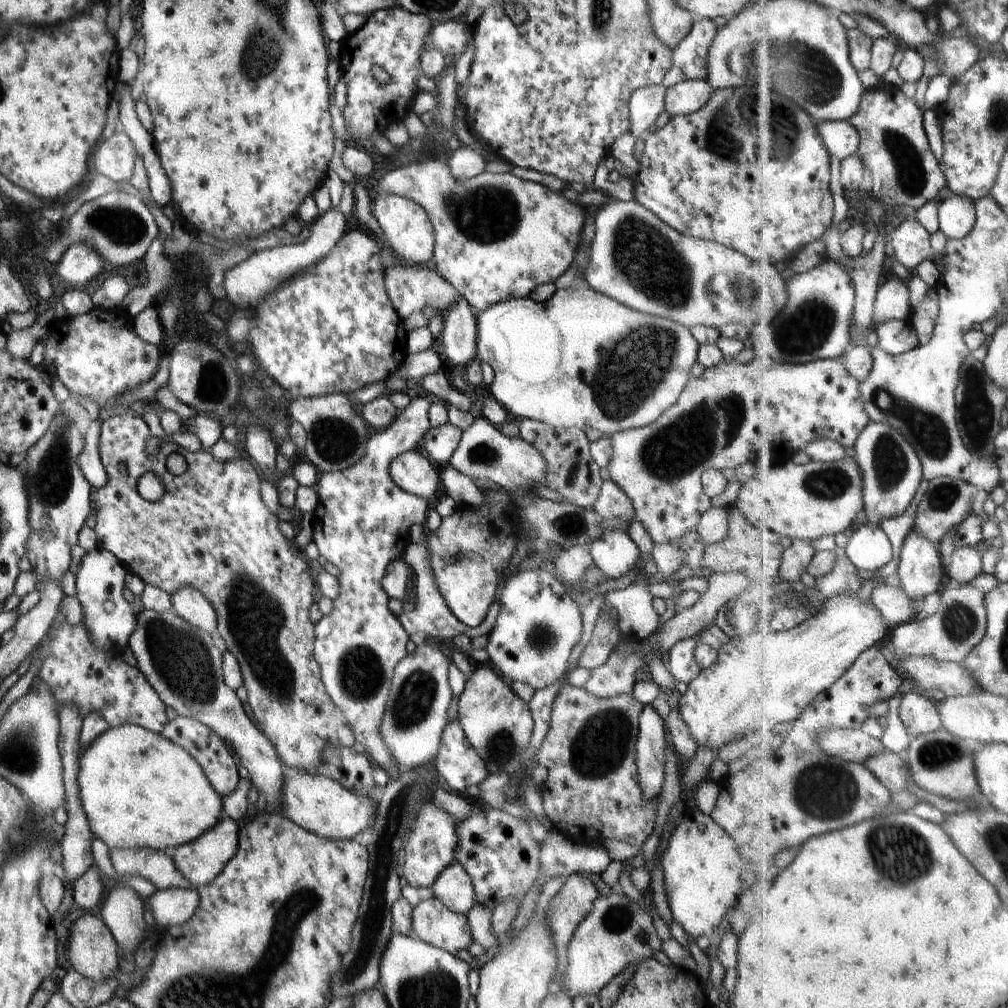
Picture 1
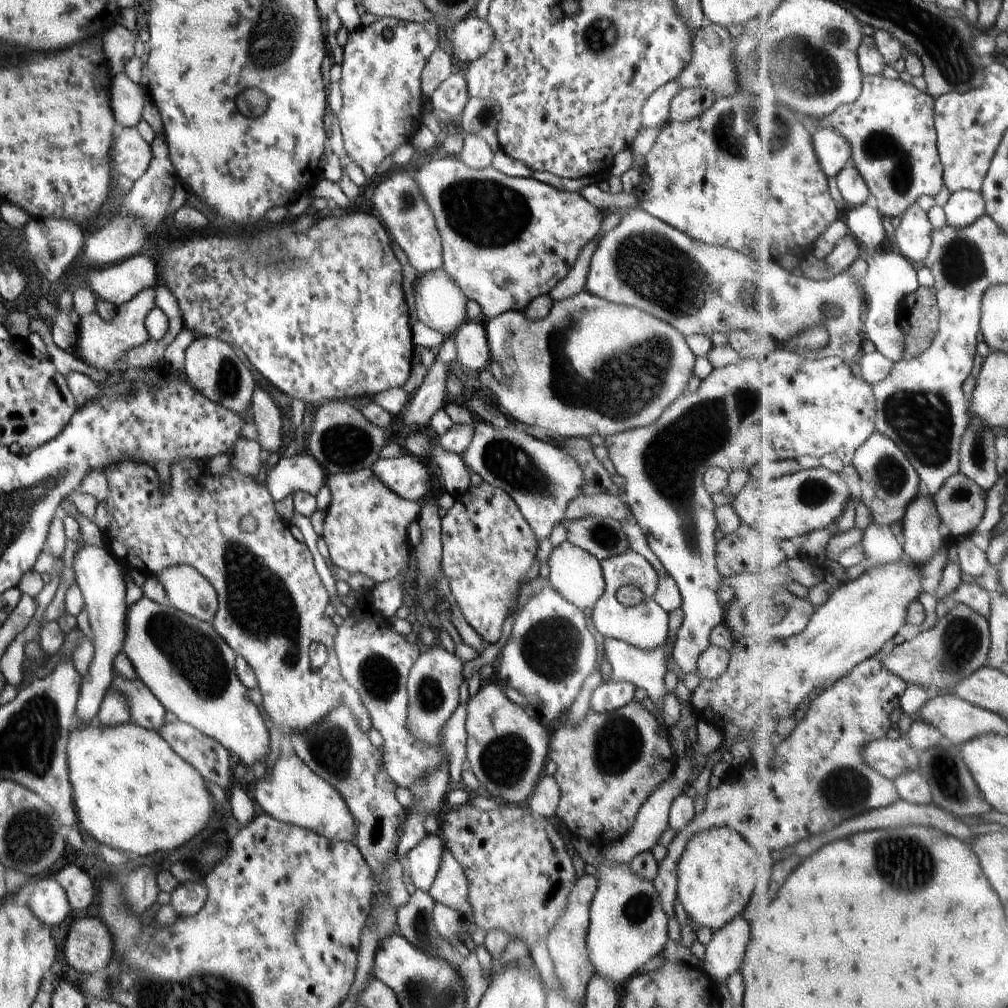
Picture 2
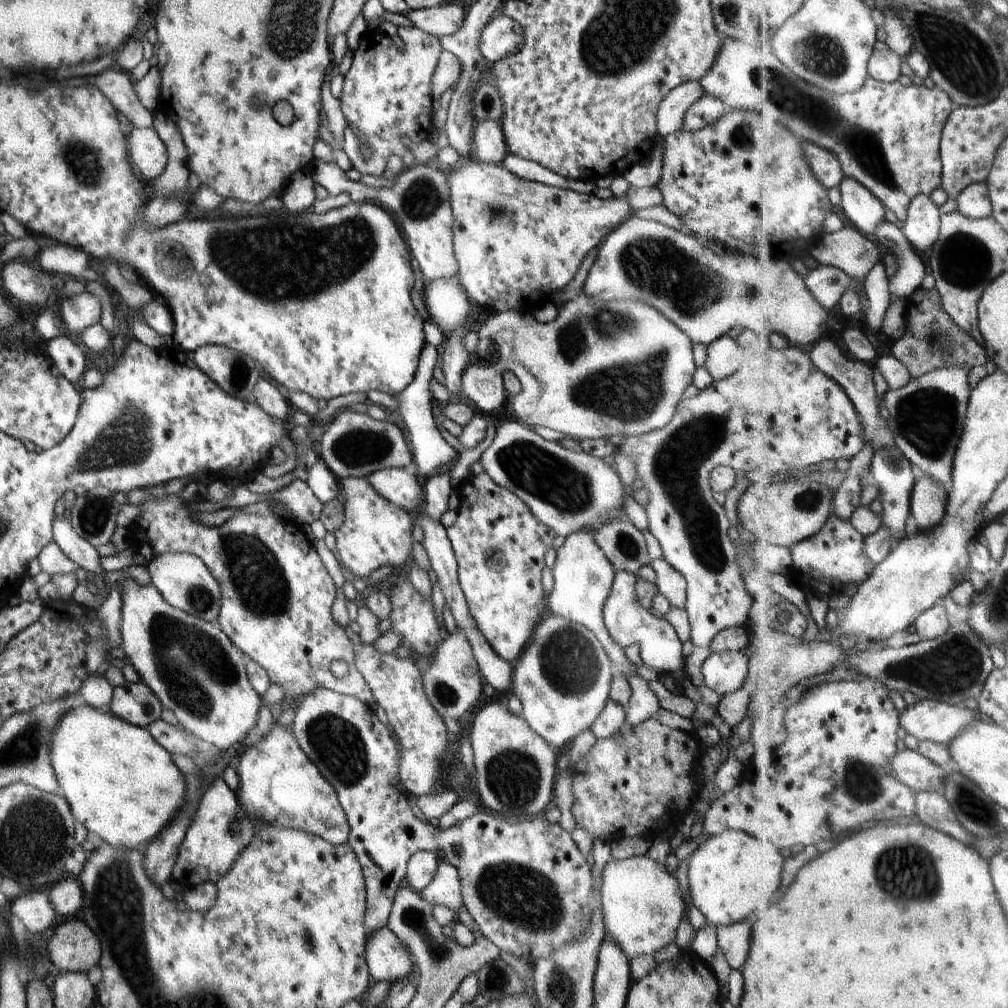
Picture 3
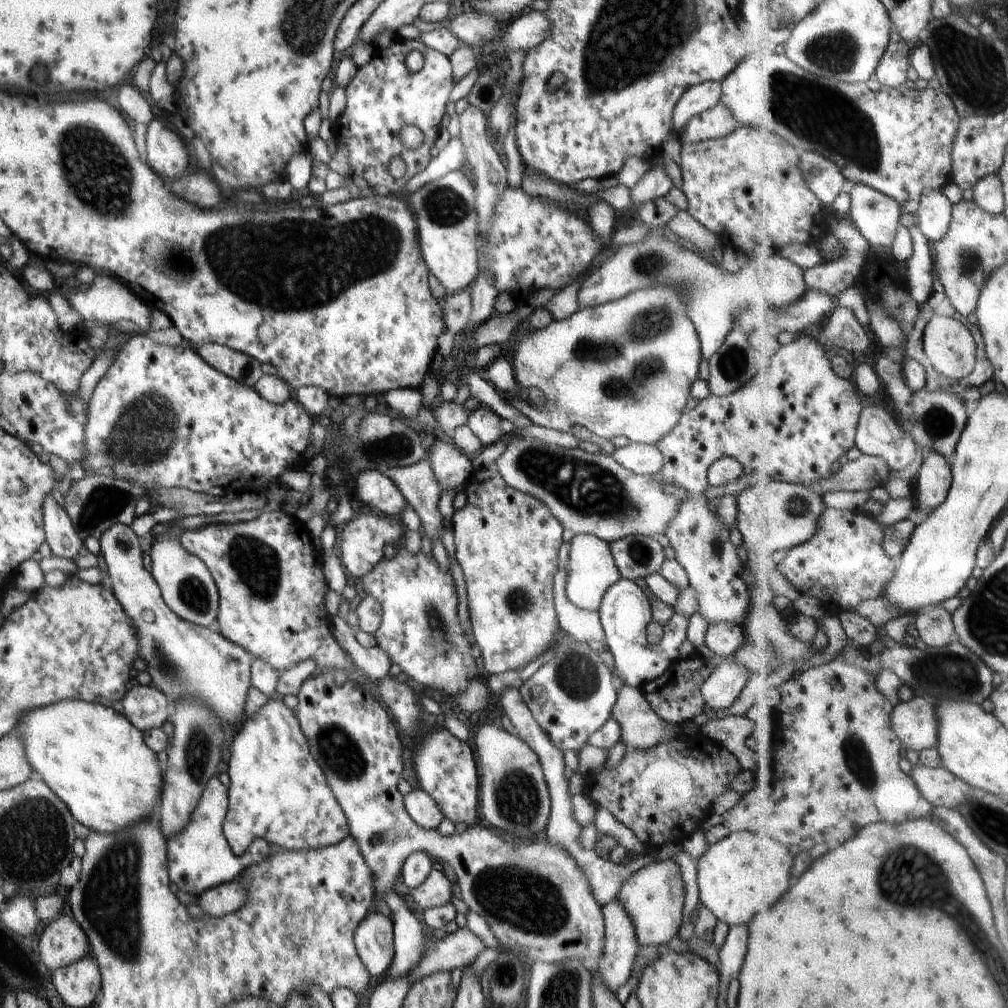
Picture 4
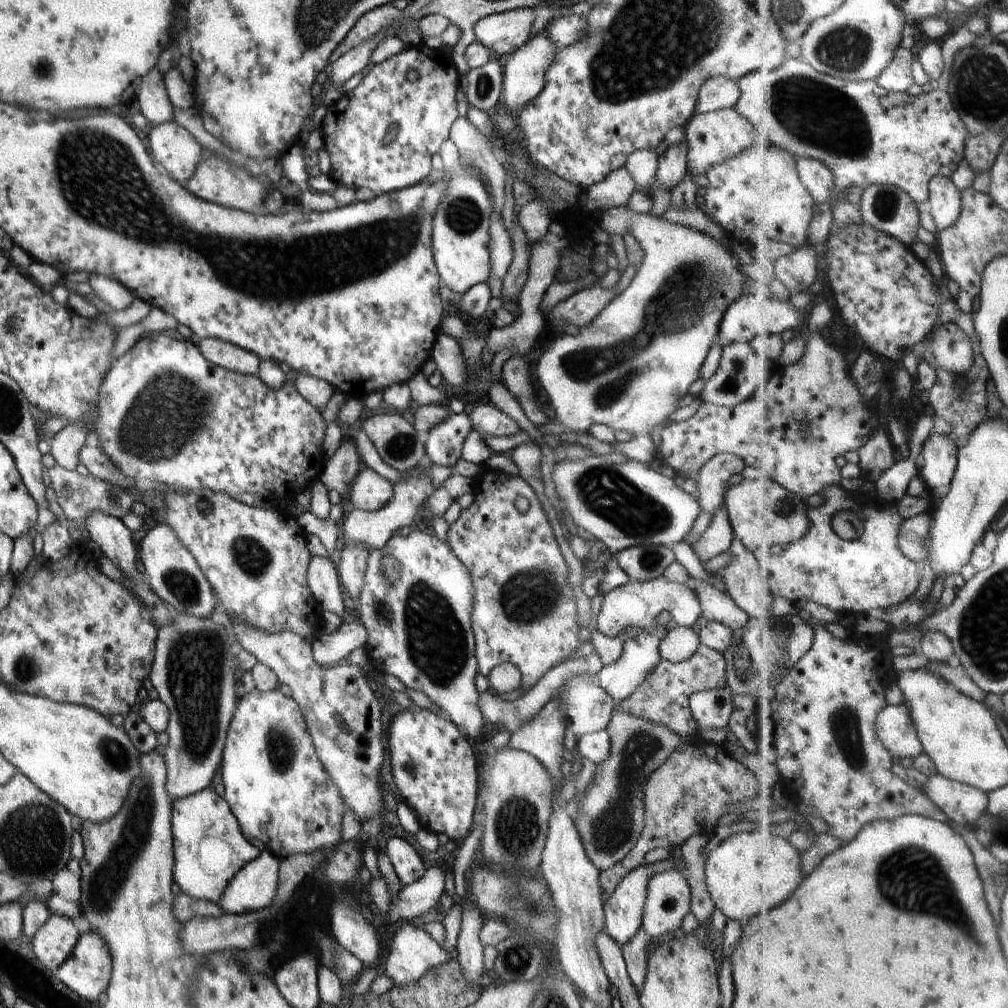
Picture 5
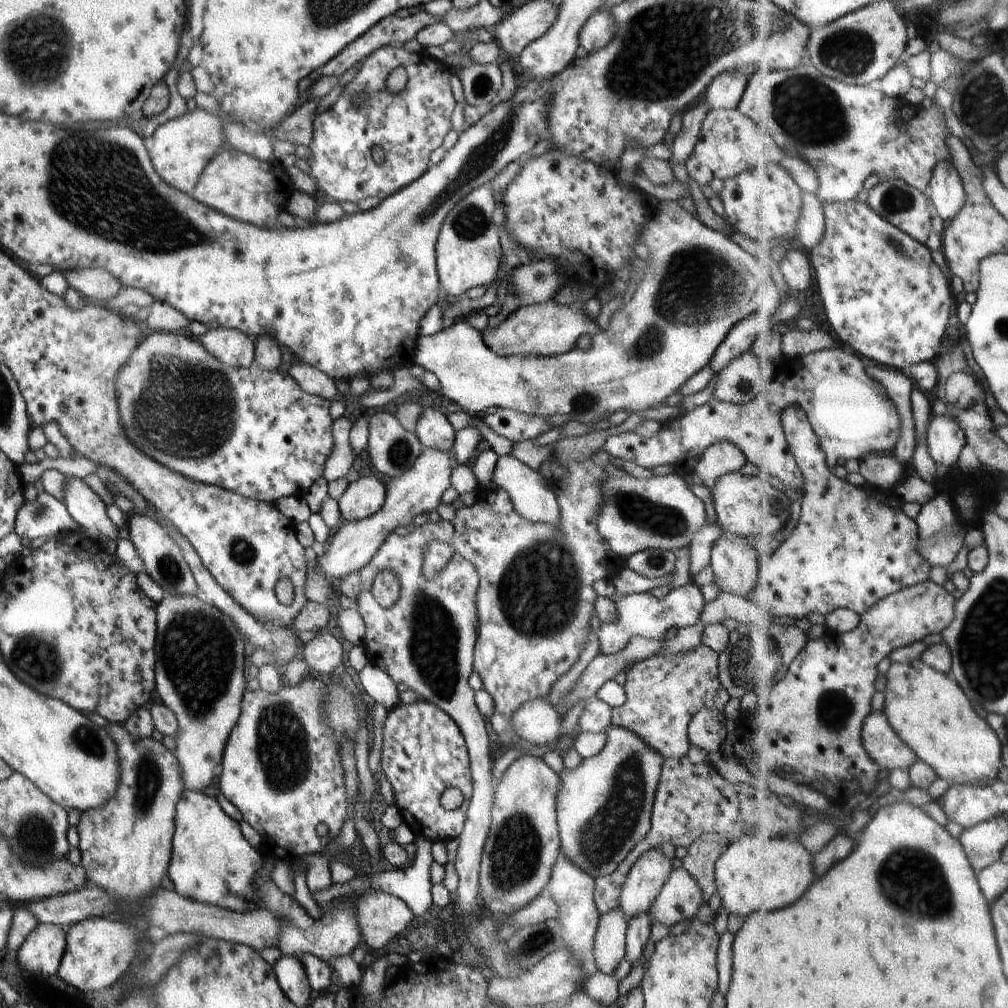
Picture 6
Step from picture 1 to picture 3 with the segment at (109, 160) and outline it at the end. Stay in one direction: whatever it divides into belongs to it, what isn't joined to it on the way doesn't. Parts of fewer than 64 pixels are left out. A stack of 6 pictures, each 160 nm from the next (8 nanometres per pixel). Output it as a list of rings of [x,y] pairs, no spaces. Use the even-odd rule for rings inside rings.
[[[153,126],[132,130],[127,137],[127,149],[146,182],[158,178],[165,171],[168,153]]]

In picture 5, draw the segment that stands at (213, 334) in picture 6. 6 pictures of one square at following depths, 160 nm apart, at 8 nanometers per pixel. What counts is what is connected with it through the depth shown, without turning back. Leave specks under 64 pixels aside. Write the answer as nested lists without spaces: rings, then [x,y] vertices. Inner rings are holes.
[[[215,338],[202,339],[197,347],[204,358],[216,366],[245,375],[258,374],[261,361],[259,356],[242,347]]]

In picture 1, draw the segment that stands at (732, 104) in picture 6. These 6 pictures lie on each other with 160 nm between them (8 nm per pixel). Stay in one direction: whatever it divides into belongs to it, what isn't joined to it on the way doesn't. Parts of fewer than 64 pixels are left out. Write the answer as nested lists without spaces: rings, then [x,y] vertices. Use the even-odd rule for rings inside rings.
[[[652,85],[636,89],[629,100],[631,133],[638,139],[646,136],[656,126],[656,118],[665,111],[665,94],[668,88],[664,85]]]

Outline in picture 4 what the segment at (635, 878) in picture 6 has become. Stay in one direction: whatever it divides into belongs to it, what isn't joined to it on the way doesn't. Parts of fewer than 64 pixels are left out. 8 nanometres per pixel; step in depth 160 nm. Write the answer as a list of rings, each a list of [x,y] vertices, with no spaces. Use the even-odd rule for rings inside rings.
[[[618,899],[611,900],[601,909],[605,920],[605,943],[597,972],[616,994],[616,990],[626,984],[632,974],[632,966],[639,959],[640,944],[632,919]]]

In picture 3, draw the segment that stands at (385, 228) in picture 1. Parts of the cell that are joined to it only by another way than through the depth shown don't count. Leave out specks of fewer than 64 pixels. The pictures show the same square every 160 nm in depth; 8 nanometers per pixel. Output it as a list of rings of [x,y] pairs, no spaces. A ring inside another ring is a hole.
[[[322,159],[312,162],[311,177],[326,188],[330,196],[338,196],[347,192],[352,201],[362,203],[364,200],[378,202],[388,211],[401,230],[401,235],[407,242],[411,256],[420,264],[426,283],[436,279],[457,277],[459,268],[453,243],[454,217],[451,209],[449,186],[445,171],[441,168],[432,169],[427,165],[414,165],[411,169],[403,170],[398,175],[398,182],[392,188],[374,188],[360,182],[348,179],[346,172],[336,163]]]

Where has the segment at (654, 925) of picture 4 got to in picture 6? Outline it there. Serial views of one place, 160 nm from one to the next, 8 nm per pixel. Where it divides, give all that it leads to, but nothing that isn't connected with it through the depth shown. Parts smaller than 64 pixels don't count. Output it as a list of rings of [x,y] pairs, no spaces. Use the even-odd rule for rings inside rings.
[[[684,868],[674,869],[652,903],[649,914],[652,922],[658,921],[661,925],[670,927],[678,922],[691,922],[697,917],[698,908],[704,903],[705,898],[697,880]]]

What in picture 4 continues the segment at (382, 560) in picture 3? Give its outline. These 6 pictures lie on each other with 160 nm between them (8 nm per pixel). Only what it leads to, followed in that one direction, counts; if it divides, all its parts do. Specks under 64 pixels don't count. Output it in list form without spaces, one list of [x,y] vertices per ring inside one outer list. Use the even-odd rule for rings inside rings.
[[[365,507],[362,514],[358,513],[346,524],[340,536],[340,552],[342,552],[341,564],[344,568],[357,578],[358,581],[368,574],[376,564],[384,558],[384,546],[398,542],[402,536],[401,522],[397,517],[382,515],[375,509]]]

